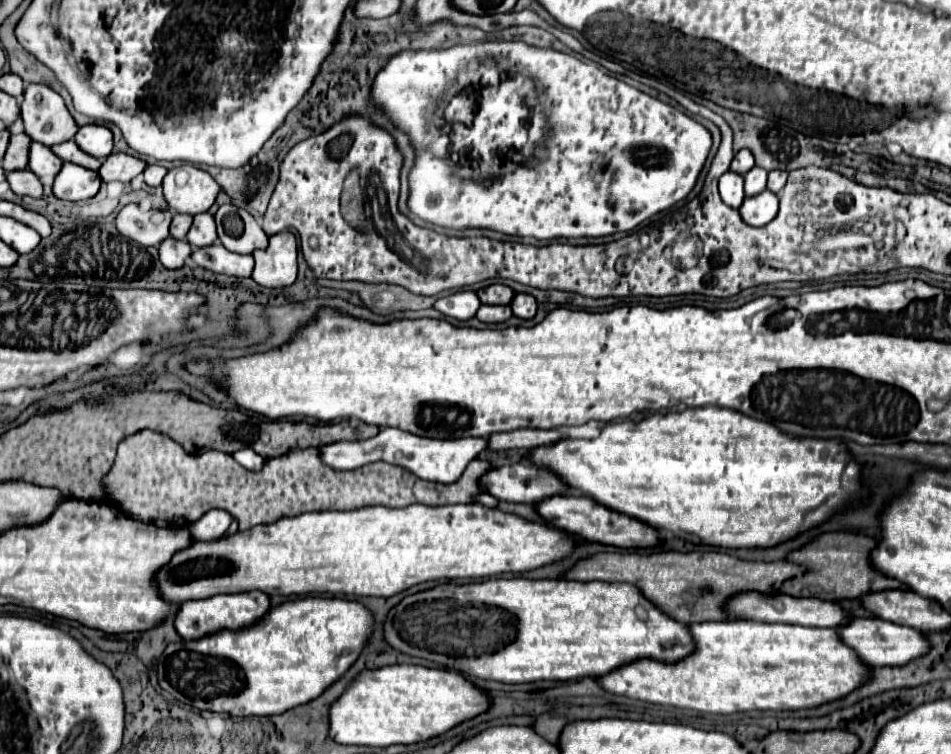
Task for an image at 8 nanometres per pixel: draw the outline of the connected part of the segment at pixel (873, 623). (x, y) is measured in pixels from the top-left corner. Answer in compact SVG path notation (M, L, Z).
M852 618L850 622L838 626L840 640L850 646L858 658L872 666L896 666L906 664L910 658L916 658L926 648L926 642L922 642L922 634L914 628L900 626L894 622L886 622L882 618Z

